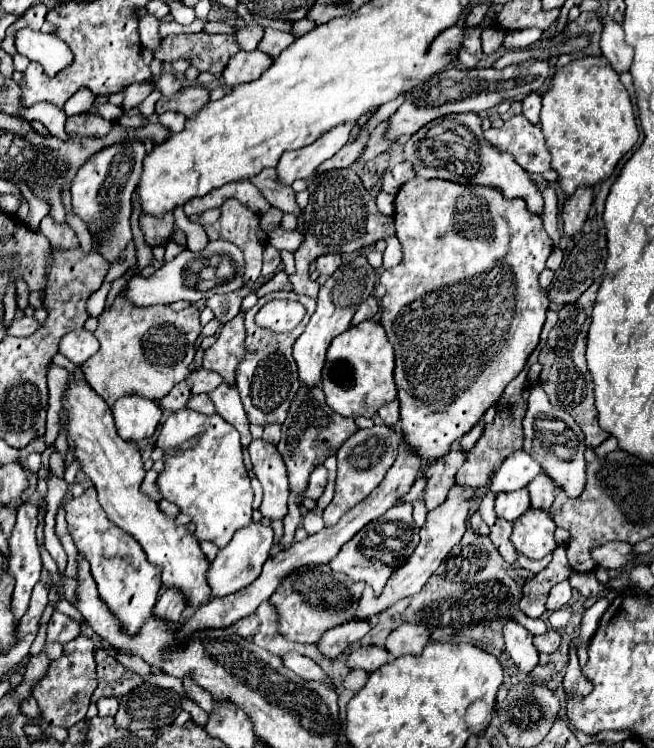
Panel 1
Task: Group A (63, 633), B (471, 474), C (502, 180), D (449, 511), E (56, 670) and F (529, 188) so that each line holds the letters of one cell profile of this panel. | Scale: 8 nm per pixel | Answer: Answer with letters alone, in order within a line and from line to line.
A
B
C F
D
E

